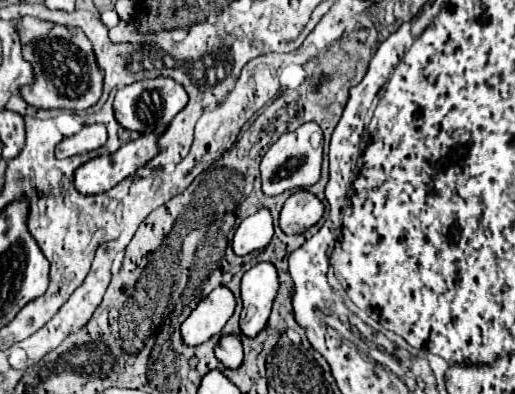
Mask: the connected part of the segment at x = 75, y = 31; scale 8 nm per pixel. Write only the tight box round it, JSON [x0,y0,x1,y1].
[16,16,102,110]

